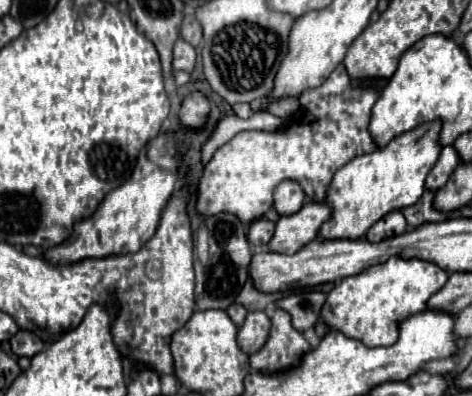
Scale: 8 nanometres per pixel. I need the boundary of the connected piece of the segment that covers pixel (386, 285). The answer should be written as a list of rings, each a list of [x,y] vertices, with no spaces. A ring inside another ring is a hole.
[[[391,257],[385,263],[371,265],[359,275],[339,281],[321,309],[323,321],[351,339],[359,339],[367,347],[387,347],[397,341],[397,327],[401,319],[427,309],[427,301],[449,279],[449,273],[439,265],[423,259]]]

